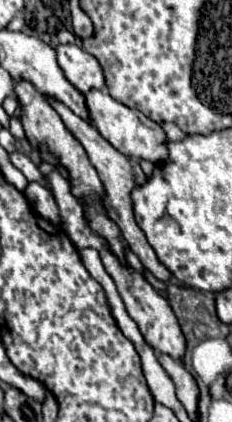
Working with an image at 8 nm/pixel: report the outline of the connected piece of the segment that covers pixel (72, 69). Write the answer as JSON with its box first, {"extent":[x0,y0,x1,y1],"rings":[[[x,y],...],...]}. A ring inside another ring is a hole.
{"extent":[57,44,105,92],"rings":[[[61,44],[57,48],[57,60],[59,66],[63,68],[67,80],[79,90],[87,92],[91,88],[103,88],[105,86],[105,76],[101,70],[101,64],[85,52],[77,44]]]}

